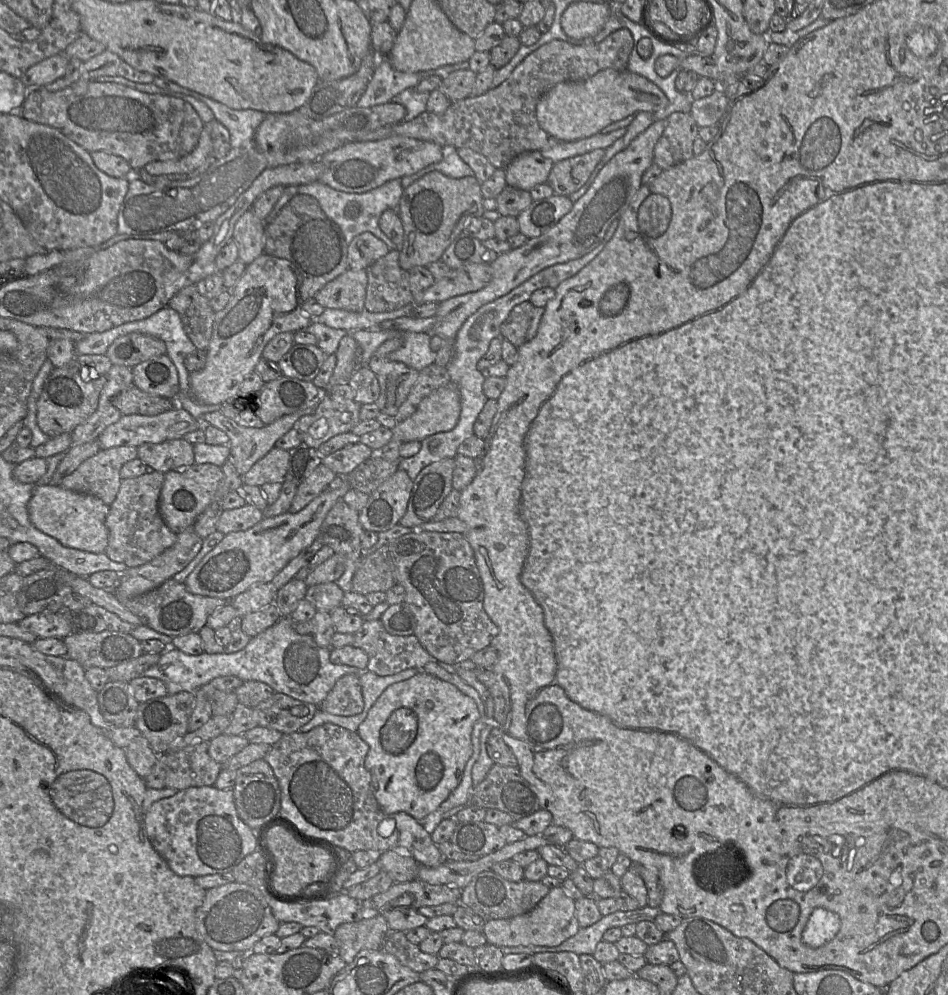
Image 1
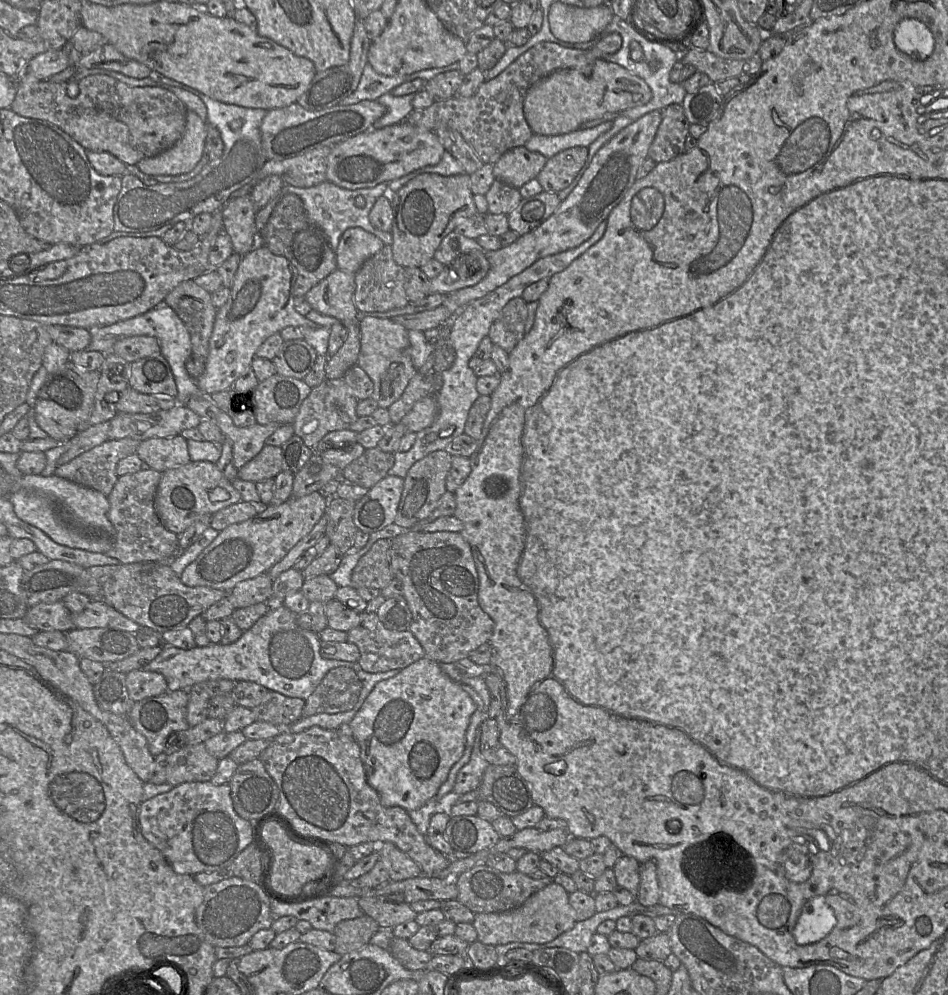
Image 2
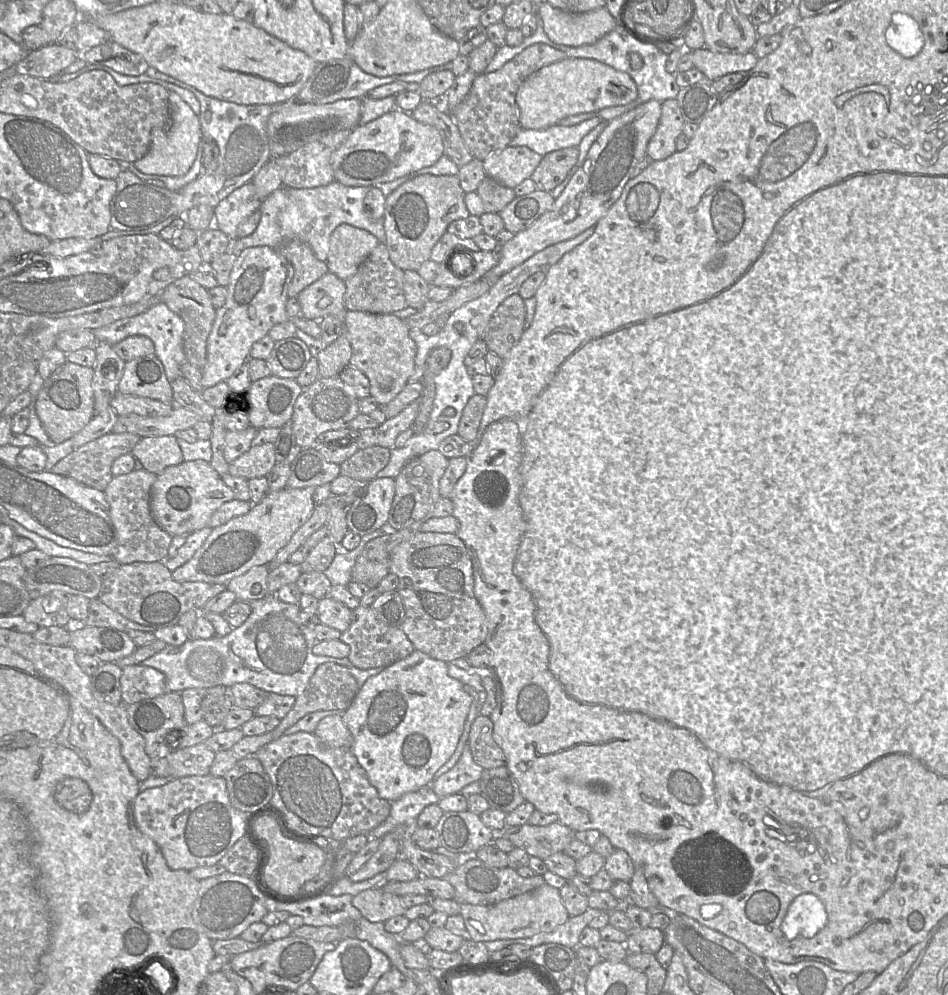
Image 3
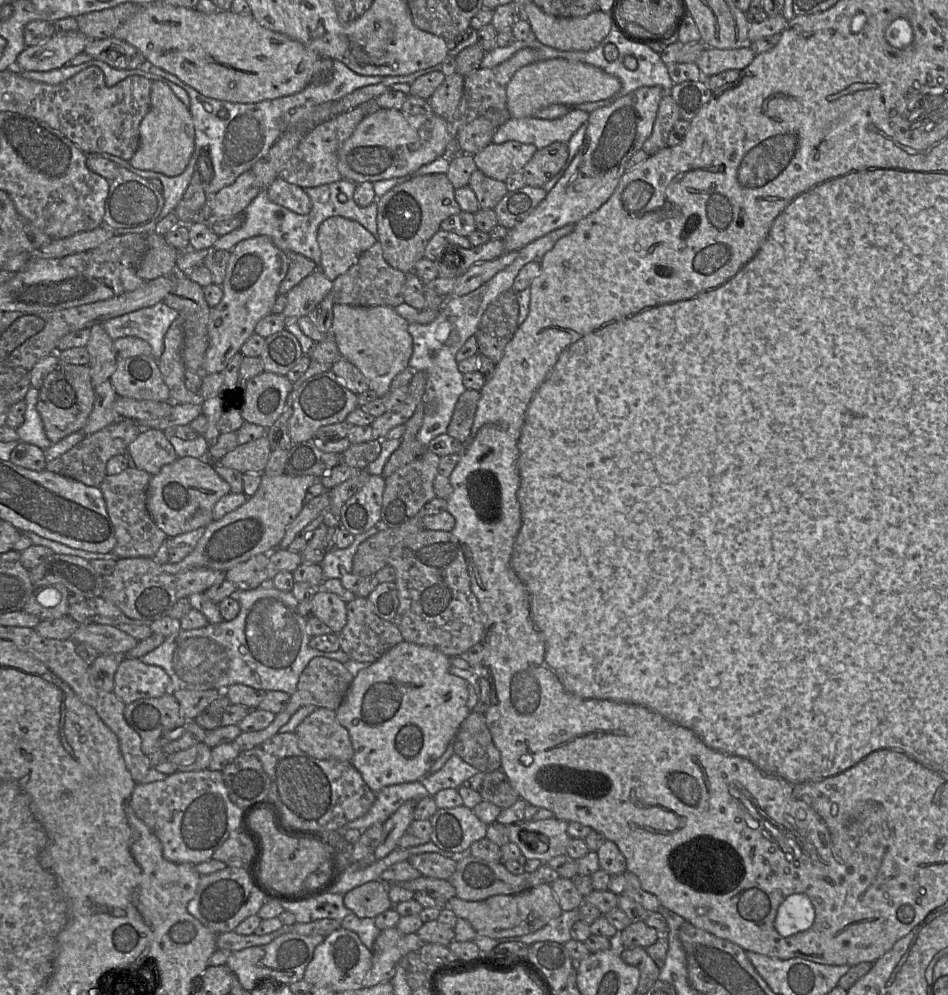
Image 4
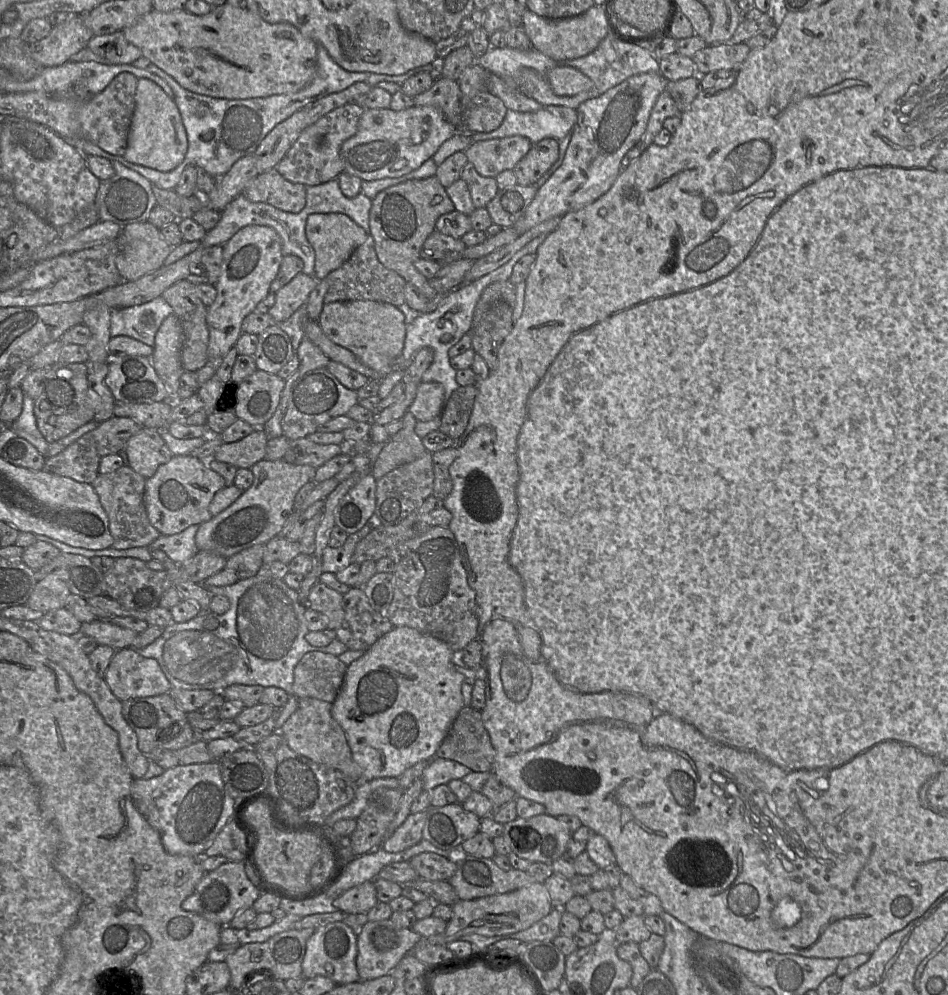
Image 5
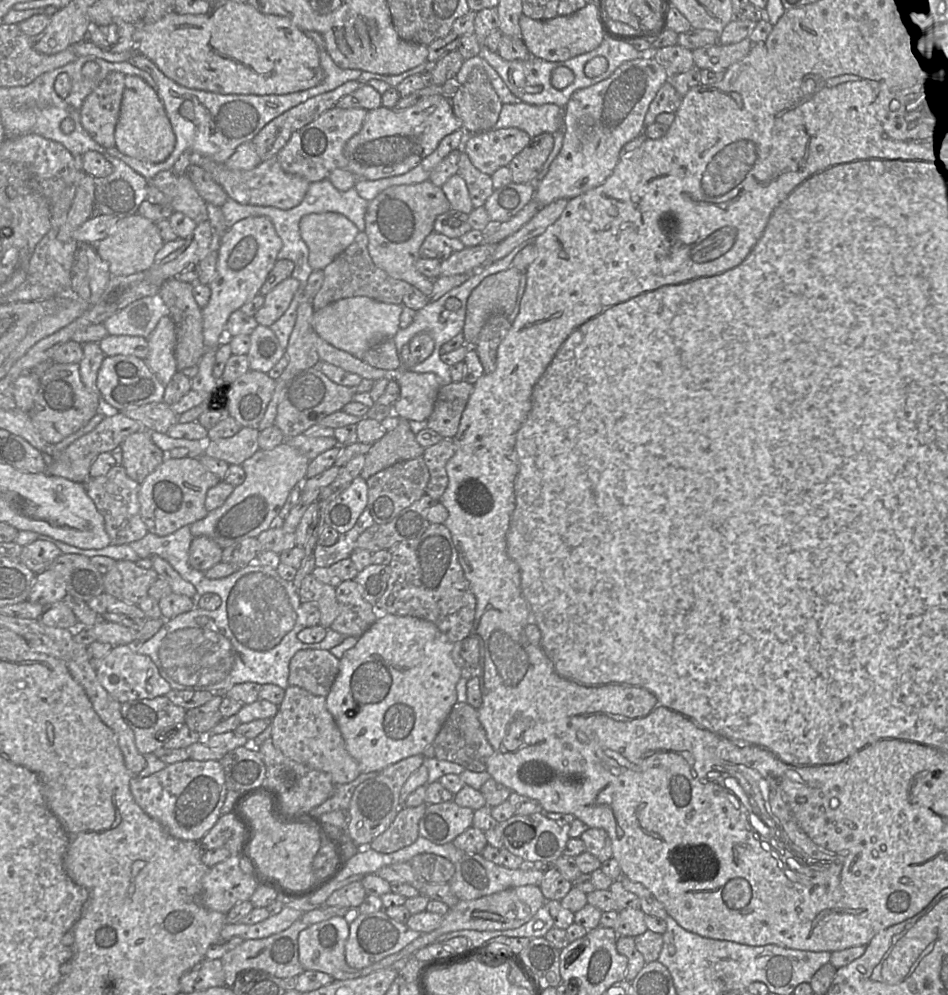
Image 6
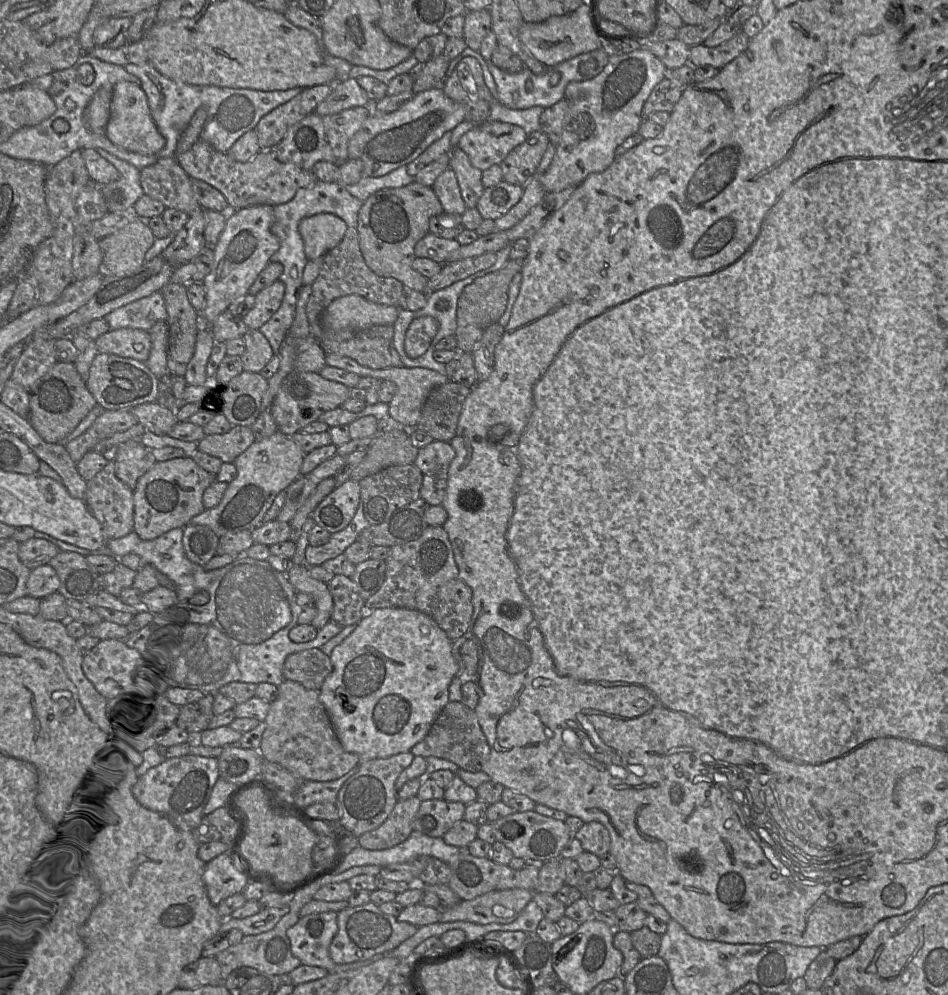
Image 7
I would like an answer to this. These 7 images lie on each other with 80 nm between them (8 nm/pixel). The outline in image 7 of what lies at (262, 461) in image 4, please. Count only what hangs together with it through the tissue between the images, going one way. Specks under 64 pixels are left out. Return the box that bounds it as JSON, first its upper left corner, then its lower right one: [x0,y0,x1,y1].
[197,425,255,463]

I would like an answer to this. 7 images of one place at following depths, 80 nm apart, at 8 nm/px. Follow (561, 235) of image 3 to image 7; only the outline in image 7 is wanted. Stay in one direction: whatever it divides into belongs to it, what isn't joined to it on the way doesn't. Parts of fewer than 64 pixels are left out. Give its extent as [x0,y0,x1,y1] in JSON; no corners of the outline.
[541,47,667,192]

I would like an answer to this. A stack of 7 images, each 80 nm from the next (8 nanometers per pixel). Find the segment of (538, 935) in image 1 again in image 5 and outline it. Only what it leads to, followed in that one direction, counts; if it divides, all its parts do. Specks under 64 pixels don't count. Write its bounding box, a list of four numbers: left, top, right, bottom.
[443,883,553,942]

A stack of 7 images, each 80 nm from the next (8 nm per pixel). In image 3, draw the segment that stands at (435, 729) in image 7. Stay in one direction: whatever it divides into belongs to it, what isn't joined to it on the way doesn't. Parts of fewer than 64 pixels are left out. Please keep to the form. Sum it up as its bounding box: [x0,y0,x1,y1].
[467,717,506,768]

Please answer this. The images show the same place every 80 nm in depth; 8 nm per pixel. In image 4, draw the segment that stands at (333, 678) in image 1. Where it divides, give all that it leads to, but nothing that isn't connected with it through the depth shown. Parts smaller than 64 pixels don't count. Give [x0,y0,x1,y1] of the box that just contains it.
[141,580,350,695]

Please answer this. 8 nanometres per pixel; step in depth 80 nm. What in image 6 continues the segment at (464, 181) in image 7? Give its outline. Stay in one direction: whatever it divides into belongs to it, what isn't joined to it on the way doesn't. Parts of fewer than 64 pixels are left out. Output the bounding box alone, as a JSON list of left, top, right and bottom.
[457,151,495,208]

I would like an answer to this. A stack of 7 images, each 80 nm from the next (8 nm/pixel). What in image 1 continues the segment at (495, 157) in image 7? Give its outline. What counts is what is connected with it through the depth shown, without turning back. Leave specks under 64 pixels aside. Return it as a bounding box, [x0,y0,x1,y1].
[505,151,553,191]

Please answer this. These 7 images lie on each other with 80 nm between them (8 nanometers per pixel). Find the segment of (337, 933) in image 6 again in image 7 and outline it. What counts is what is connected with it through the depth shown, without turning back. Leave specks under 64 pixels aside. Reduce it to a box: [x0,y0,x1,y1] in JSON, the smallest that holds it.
[287,912,370,973]

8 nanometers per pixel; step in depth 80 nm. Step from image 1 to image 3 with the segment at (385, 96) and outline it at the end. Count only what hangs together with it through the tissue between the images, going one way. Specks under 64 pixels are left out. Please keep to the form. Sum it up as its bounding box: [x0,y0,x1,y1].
[325,64,395,103]

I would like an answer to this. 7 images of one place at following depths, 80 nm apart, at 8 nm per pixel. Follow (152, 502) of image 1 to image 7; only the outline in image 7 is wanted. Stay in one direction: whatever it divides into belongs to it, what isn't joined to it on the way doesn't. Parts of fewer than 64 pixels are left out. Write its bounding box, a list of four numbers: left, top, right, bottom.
[85,461,134,539]

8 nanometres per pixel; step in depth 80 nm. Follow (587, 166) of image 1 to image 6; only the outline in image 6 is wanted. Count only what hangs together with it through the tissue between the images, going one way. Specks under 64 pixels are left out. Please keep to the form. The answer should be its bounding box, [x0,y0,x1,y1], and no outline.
[507,133,554,183]

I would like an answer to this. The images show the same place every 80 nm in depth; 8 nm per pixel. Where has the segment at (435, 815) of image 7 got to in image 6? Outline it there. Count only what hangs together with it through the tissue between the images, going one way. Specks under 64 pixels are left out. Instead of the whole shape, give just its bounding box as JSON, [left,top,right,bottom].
[419,800,474,845]

